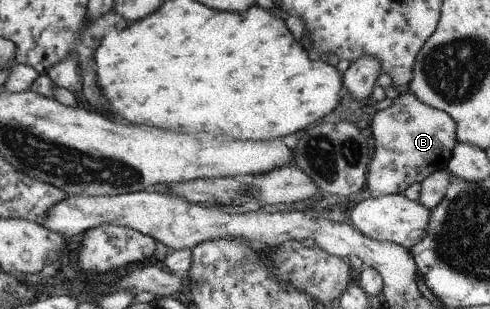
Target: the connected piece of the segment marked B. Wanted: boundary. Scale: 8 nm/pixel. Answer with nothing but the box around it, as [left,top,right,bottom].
[366,92,456,198]

